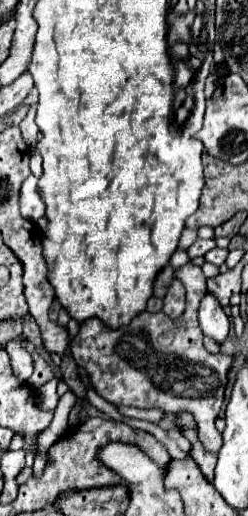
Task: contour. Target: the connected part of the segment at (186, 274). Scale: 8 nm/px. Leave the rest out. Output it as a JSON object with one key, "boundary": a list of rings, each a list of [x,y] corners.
{"boundary":[[[186,263],[184,267],[180,267],[176,271],[176,277],[180,281],[184,281],[184,287],[186,287],[186,311],[182,317],[170,319],[162,311],[160,313],[142,311],[128,325],[122,325],[116,329],[104,325],[100,319],[92,317],[78,325],[80,327],[78,335],[72,337],[72,341],[70,341],[70,353],[72,353],[72,359],[76,361],[76,365],[88,373],[90,383],[100,397],[104,397],[106,401],[110,401],[116,407],[140,407],[140,409],[158,407],[164,413],[188,411],[198,425],[198,439],[204,445],[204,449],[208,453],[218,455],[218,451],[222,447],[222,435],[216,431],[214,419],[218,417],[222,401],[224,401],[224,387],[228,381],[226,373],[232,365],[232,359],[226,355],[212,355],[202,345],[202,333],[200,333],[200,325],[198,325],[198,305],[200,305],[204,293],[208,293],[206,277],[204,277],[202,269],[192,263]]]}

